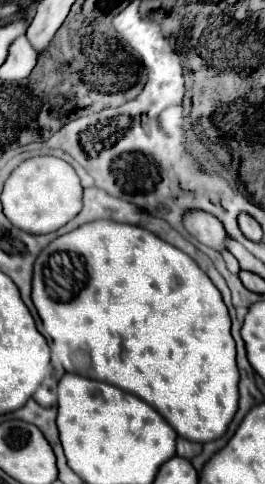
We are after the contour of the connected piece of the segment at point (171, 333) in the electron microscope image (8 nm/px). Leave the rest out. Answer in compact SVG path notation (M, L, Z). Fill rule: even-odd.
M92 221L84 223L82 227L54 239L42 253L38 255L34 263L34 277L32 277L32 301L34 307L42 319L44 331L50 335L54 345L60 349L60 361L66 369L66 373L78 373L86 375L96 381L110 383L114 387L120 387L140 399L144 399L148 405L152 405L172 427L174 431L188 439L188 441L214 441L222 437L228 429L228 423L232 421L236 409L238 409L238 367L236 367L236 347L234 339L230 335L230 315L228 309L220 297L220 291L214 287L214 283L208 279L208 275L196 265L194 259L190 259L184 251L176 249L174 245L168 245L158 235L126 223L116 221Z

